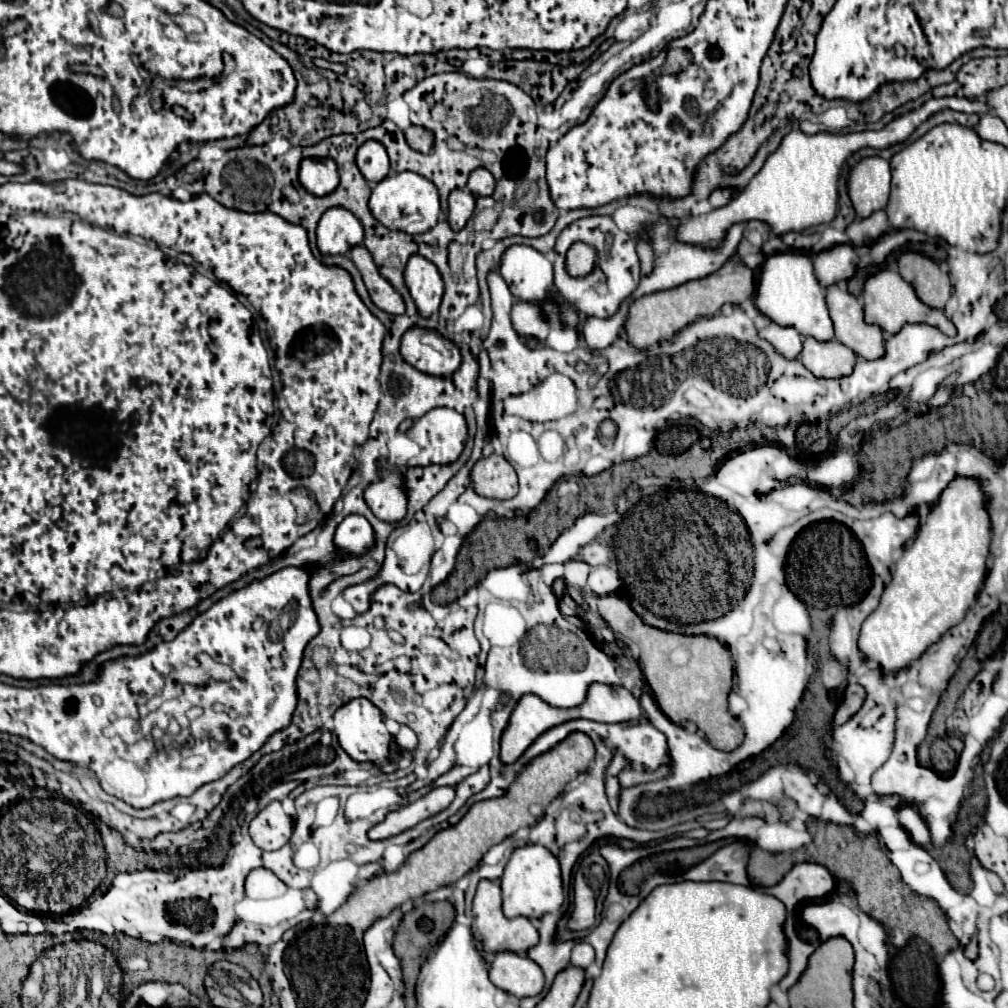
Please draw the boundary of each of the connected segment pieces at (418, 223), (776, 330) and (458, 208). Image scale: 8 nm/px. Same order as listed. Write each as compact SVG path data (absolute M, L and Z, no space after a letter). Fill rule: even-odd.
M403 171L393 177L385 177L373 187L369 197L369 209L373 217L389 229L399 229L411 235L425 233L431 227L435 227L439 219L439 193L435 185L425 177L411 171Z
M769 323L759 333L763 339L767 339L781 355L787 359L795 359L801 353L801 335L793 327L783 327L777 323Z
M453 189L449 195L449 215L447 221L453 231L459 231L465 227L467 219L473 215L475 209L475 197L469 193L469 189Z

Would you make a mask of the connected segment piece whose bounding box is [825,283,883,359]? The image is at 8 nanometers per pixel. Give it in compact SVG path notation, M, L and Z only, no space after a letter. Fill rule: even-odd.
M833 283L829 287L825 287L827 293L827 307L829 307L829 315L833 319L833 327L835 327L835 339L841 341L843 345L847 345L849 349L853 349L859 357L863 359L879 359L883 355L883 337L881 337L881 329L877 329L877 325L869 325L863 319L863 303L859 297L851 295L843 285Z

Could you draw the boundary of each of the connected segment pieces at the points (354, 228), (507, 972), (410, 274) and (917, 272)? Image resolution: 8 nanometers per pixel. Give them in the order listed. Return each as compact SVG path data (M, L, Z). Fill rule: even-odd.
M333 207L321 215L317 225L317 247L321 253L345 253L359 243L363 243L363 225L349 209Z
M501 951L495 955L495 961L489 967L489 979L519 999L541 993L545 983L541 967L529 957L513 951Z
M421 255L409 257L405 269L405 283L423 317L429 317L439 309L443 297L443 281L441 273L429 259Z
M905 251L899 255L899 273L905 281L909 281L919 299L933 307L933 309L943 309L949 295L951 295L951 283L947 273L943 273L937 263L925 255Z

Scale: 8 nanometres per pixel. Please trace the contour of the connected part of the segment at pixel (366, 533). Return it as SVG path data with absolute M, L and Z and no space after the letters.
M347 515L337 531L335 545L343 555L361 555L373 545L373 529L363 515Z

